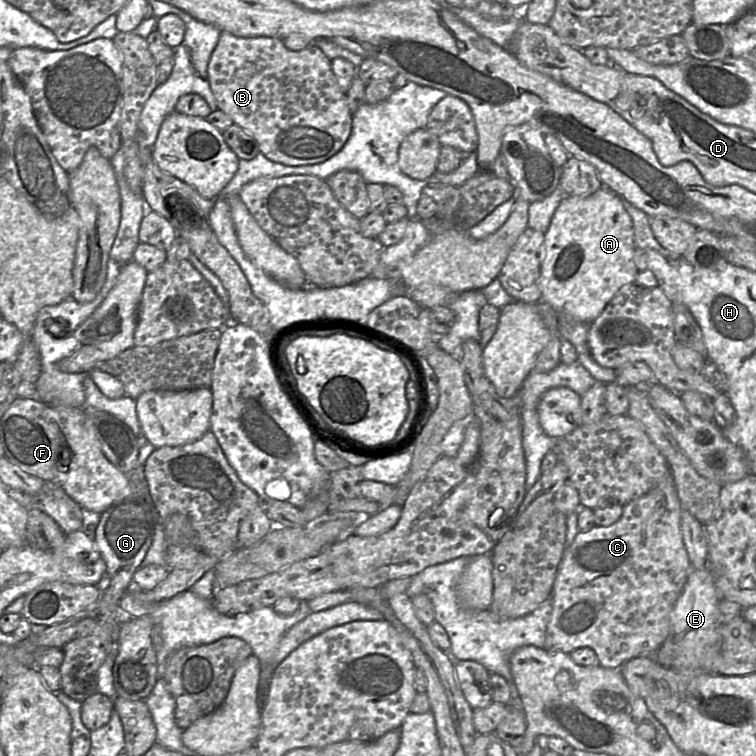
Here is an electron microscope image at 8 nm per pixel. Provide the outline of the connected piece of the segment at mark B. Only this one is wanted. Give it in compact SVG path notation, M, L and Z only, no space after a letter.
M221 31L209 59L207 73L218 108L253 136L260 152L273 162L287 166L324 162L343 148L351 134L353 114L348 106L347 94L336 81L331 60L316 44L292 51L276 37L238 37Z

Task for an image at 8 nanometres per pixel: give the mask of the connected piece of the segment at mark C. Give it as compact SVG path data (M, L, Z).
M669 473L666 479L660 482L657 487L653 488L643 496L625 504L620 518L613 524L608 526L594 525L587 531L579 531L571 545L566 548L563 559L560 562L556 573L552 590L552 612L547 625L544 646L547 651L561 651L570 654L577 648L590 647L596 652L600 666L607 668L620 668L625 662L632 658L641 655L647 656L658 650L670 634L671 611L683 590L688 575L693 569L681 533L680 522L682 509L683 507L672 475Z

